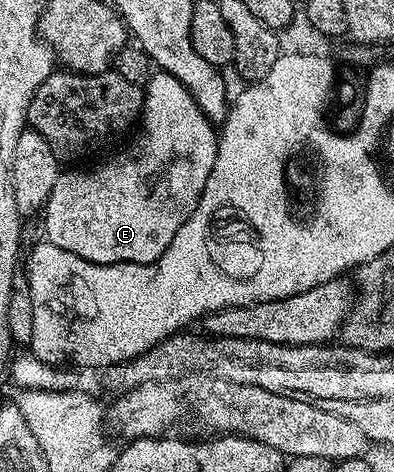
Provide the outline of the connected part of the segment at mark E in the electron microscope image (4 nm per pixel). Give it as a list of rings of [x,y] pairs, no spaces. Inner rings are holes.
[[[162,70],[156,71],[143,88],[142,124],[139,144],[133,145],[128,152],[92,168],[60,171],[41,209],[46,243],[61,246],[61,250],[69,250],[90,264],[152,264],[165,254],[177,230],[181,230],[199,204],[217,158],[219,142],[216,129],[205,118],[201,106],[193,102],[193,96],[173,74]]]

